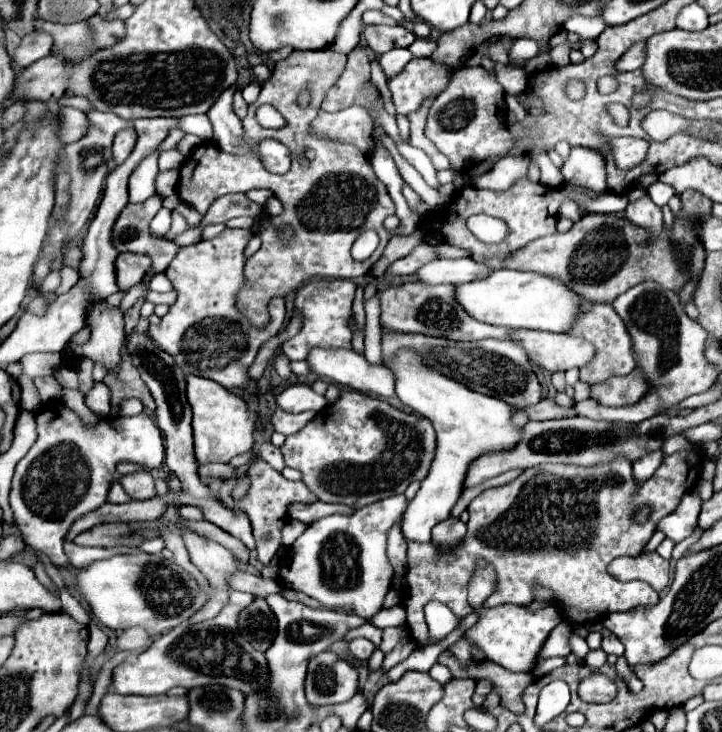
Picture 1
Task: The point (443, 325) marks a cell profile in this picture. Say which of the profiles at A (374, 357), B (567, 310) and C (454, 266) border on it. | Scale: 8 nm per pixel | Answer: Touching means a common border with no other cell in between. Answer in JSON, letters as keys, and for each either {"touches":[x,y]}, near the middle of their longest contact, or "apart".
{"A":{"touches":[379,311]},"B":{"touches":[475,318]},"C":{"touches":[433,284]}}

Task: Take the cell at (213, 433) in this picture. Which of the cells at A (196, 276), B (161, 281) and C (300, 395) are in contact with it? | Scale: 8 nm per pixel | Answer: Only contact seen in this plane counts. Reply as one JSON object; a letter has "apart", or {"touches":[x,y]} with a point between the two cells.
{"A":{"touches":[211,380]},"B":"apart","C":"apart"}

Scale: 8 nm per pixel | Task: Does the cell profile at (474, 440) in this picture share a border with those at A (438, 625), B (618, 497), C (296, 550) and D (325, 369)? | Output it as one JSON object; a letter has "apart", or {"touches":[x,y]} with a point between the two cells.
{"A":"apart","B":{"touches":[419,542]},"C":{"touches":[404,511]},"D":{"touches":[393,377]}}

